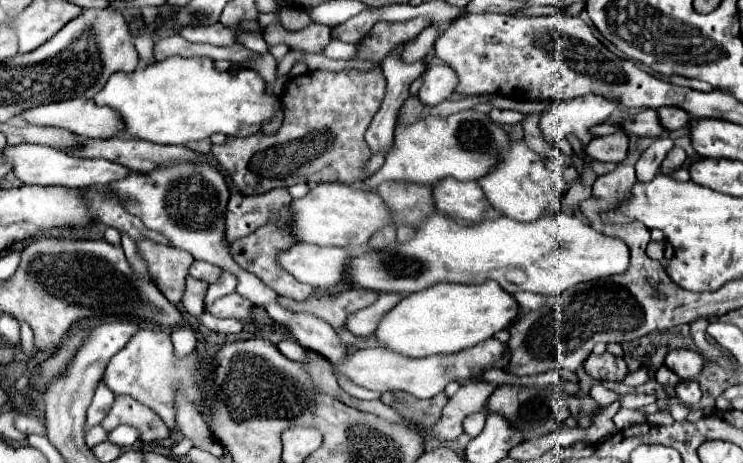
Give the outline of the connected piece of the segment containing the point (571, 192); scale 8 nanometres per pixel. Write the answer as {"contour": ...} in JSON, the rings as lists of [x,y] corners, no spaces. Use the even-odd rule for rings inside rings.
{"contour":[[[576,179],[576,181],[570,185],[570,189],[568,189],[566,197],[564,197],[564,205],[566,205],[566,207],[572,207],[572,205],[580,203],[582,199],[586,199],[586,197],[592,197],[591,192],[591,188],[582,187],[580,179]]]}

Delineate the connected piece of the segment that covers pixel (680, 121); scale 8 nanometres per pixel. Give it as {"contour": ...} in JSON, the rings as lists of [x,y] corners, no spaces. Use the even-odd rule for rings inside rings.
{"contour":[[[664,107],[664,109],[658,109],[658,119],[660,119],[660,125],[668,131],[676,131],[680,127],[684,127],[688,123],[688,113],[684,113],[682,109],[670,109],[670,107]]]}

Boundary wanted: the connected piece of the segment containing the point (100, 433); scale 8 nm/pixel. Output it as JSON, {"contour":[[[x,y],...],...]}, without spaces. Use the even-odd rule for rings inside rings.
{"contour":[[[96,425],[96,427],[90,427],[88,431],[86,431],[86,445],[88,447],[94,447],[94,445],[98,445],[98,443],[102,443],[104,439],[106,439],[106,431],[100,427],[100,425]]]}

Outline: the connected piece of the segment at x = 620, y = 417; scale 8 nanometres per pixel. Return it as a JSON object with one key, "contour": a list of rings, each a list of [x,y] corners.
{"contour":[[[620,409],[616,415],[614,415],[614,425],[618,429],[624,429],[624,427],[630,427],[634,423],[644,423],[646,417],[640,413],[640,411],[632,411],[632,409]]]}

